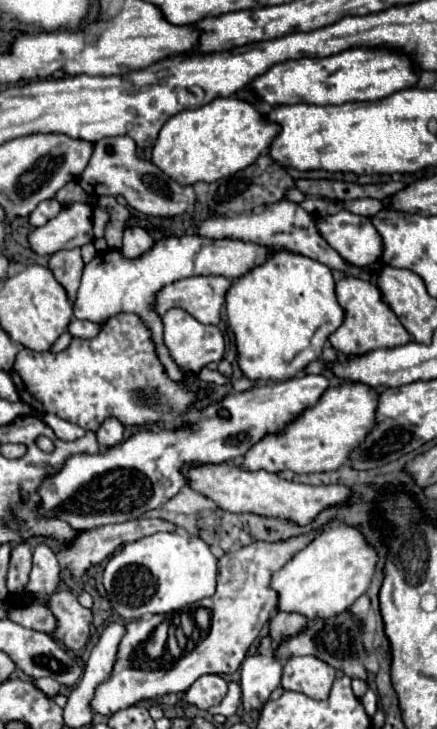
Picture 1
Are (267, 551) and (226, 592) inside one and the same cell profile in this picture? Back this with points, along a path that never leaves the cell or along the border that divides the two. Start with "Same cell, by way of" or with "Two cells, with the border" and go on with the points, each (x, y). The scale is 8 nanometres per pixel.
Same cell, by way of (256, 587)

